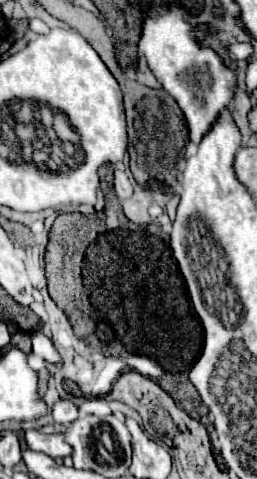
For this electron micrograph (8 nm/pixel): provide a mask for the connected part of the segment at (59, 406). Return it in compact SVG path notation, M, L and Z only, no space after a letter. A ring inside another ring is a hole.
M59 400L55 406L53 406L53 418L57 424L63 424L63 426L69 426L75 418L77 418L77 408L73 402L69 400Z

